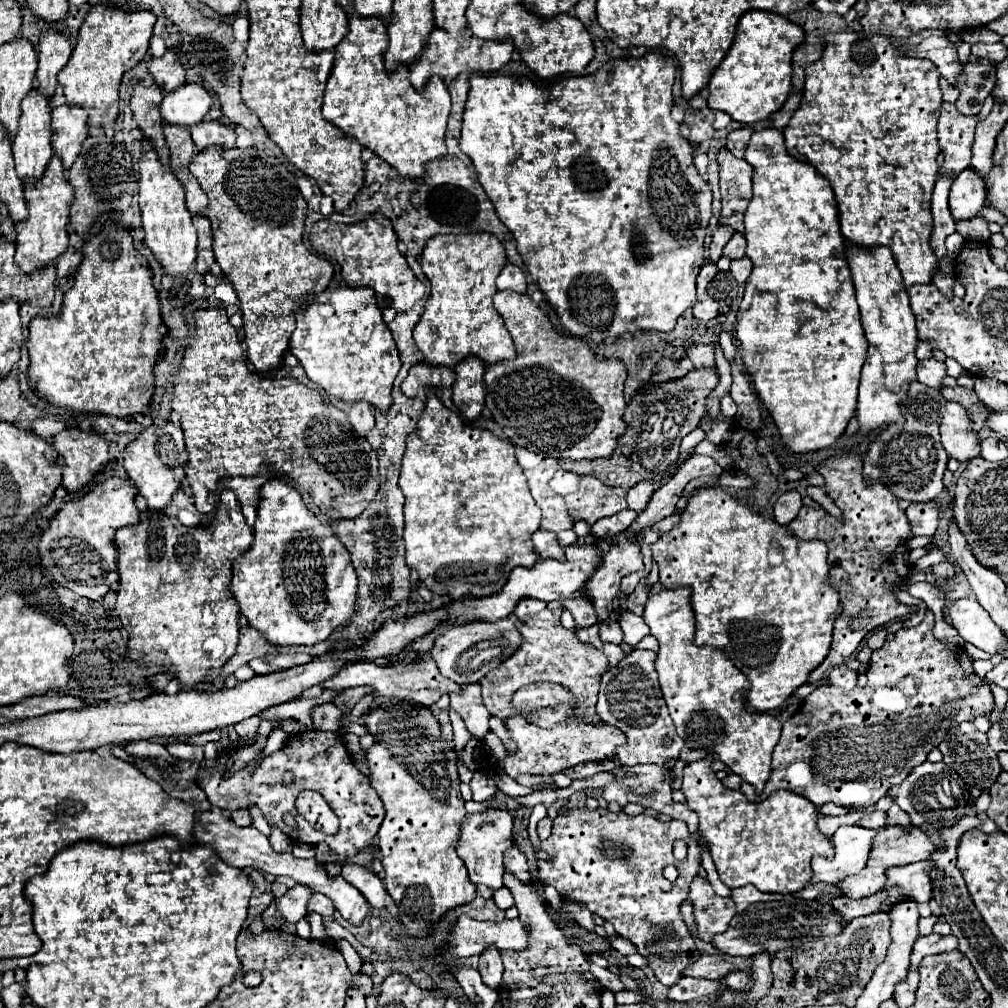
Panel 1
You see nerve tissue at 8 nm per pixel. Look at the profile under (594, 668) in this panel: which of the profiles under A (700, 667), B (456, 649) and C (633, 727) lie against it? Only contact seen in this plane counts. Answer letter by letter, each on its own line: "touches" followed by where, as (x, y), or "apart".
A: apart
B: touches (514, 652)
C: touches (597, 695)

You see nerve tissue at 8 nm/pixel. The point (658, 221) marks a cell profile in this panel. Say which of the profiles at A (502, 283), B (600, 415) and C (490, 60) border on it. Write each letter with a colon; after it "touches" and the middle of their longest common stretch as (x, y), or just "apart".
A: touches (525, 272)
B: touches (576, 336)
C: touches (482, 73)

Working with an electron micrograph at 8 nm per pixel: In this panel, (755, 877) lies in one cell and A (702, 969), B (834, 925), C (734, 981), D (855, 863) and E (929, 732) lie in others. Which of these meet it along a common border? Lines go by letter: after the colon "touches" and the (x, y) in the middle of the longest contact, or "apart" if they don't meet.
A: apart
B: touches (762, 890)
C: apart
D: touches (822, 857)
E: touches (793, 792)

